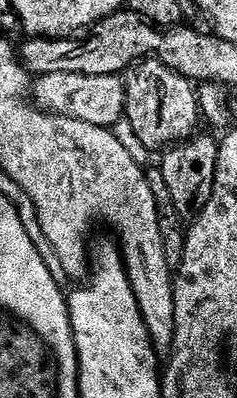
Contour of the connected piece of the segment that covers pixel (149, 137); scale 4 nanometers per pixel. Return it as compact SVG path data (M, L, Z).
M149 58L135 63L125 76L124 82L125 122L132 125L136 137L140 137L140 141L152 153L183 142L199 130L200 95L195 84L180 73L168 69L168 65L164 65L159 59Z

